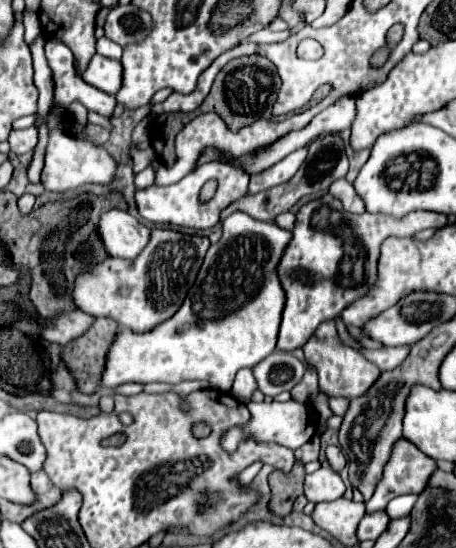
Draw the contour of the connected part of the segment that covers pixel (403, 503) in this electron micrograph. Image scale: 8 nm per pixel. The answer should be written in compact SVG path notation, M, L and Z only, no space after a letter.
M403 494L403 496L397 496L389 502L387 506L387 514L389 518L401 518L401 516L407 516L413 506L417 502L417 494Z

